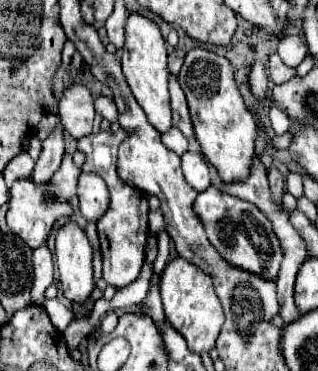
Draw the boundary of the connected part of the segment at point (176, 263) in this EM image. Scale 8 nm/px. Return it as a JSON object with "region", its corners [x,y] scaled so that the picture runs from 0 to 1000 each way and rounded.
{"region":[[[553,693],[522,714],[503,747],[503,784],[516,844],[535,876],[585,914],[591,941],[616,957],[660,951],[679,935],[692,887],[704,876],[704,844],[692,811],[673,790],[673,768],[648,736],[635,736],[616,714],[597,714],[585,698]]]}

